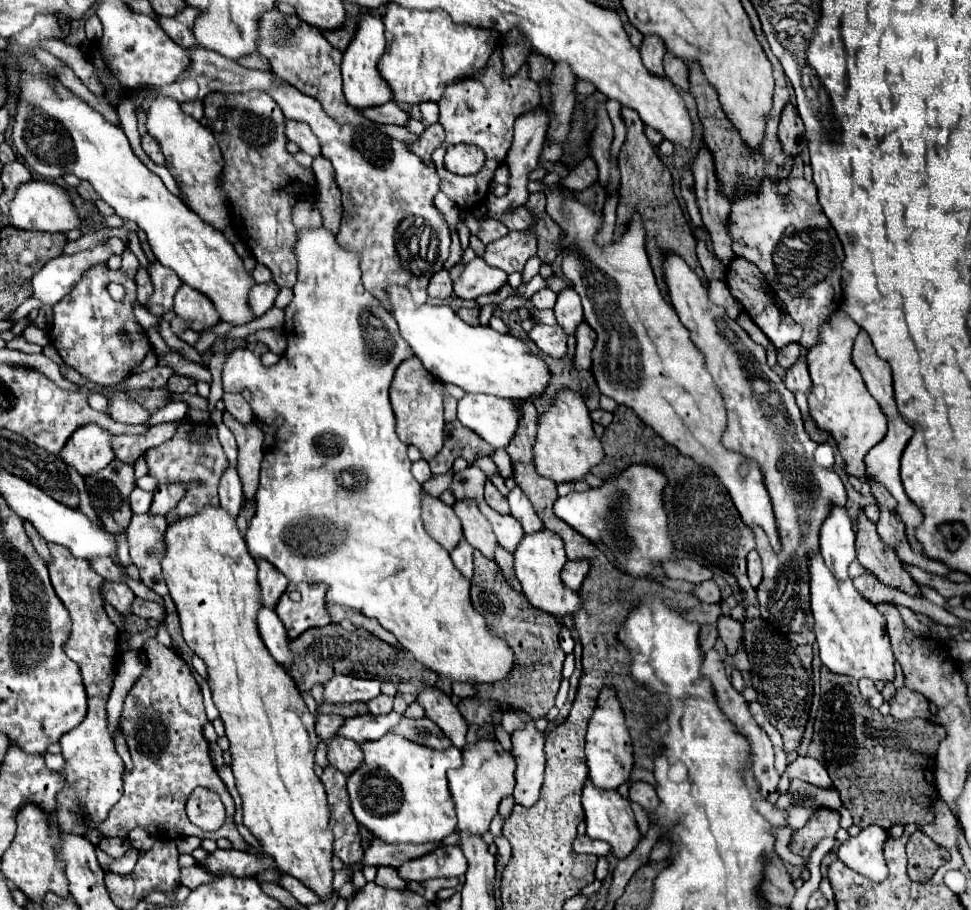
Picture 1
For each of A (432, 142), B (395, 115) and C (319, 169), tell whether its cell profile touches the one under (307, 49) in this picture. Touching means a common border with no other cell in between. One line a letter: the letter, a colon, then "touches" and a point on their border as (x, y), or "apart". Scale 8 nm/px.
A: touches (413, 140)
B: touches (375, 121)
C: apart

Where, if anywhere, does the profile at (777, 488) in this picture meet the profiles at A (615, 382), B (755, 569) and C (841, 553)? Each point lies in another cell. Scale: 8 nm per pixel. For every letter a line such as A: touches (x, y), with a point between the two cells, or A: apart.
A: touches (725, 430)
B: touches (762, 567)
C: touches (824, 519)

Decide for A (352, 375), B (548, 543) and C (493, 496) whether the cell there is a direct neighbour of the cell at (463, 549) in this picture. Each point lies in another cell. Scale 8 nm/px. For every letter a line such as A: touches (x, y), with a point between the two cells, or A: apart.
A: touches (457, 568)
B: apart
C: apart

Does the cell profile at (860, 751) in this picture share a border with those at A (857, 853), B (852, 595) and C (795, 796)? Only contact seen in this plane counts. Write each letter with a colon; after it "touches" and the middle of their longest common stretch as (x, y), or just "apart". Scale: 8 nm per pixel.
A: touches (875, 825)
B: touches (840, 673)
C: touches (839, 794)

